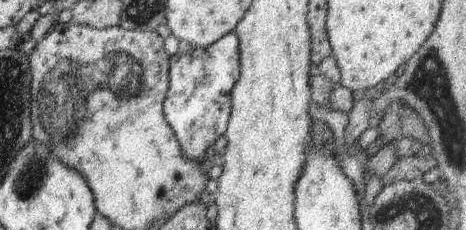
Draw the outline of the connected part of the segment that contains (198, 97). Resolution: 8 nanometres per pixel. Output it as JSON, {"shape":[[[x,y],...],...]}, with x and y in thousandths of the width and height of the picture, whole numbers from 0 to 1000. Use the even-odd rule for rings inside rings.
{"shape":[[[498,143],[483,148],[451,200],[414,204],[408,226],[380,226],[363,252],[363,378],[350,443],[350,491],[388,635],[393,683],[436,700],[438,661],[481,587],[496,509],[496,391],[515,322],[513,183]]]}

